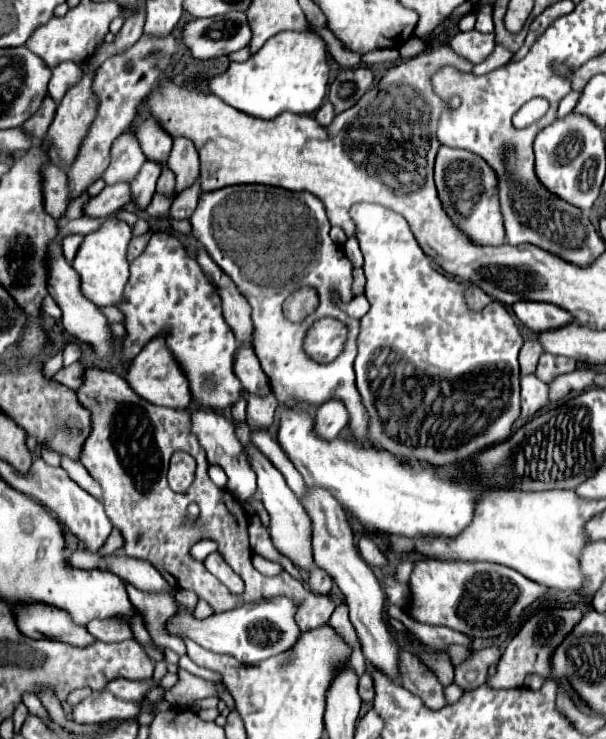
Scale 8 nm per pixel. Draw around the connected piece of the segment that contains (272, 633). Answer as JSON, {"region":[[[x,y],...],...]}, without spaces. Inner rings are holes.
{"region":[[[275,596],[275,598],[267,598],[267,600],[241,604],[239,608],[221,612],[221,614],[213,614],[205,620],[199,620],[195,616],[169,618],[167,630],[173,636],[191,638],[199,646],[203,646],[215,654],[229,654],[243,664],[259,664],[261,660],[277,656],[285,650],[291,650],[291,646],[295,646],[295,642],[301,636],[301,630],[295,622],[297,608],[299,606],[291,598]]]}

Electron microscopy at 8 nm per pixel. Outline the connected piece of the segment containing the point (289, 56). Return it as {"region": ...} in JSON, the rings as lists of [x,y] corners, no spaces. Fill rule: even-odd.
{"region":[[[279,32],[247,62],[231,62],[227,72],[209,80],[209,90],[225,104],[257,118],[271,120],[283,112],[313,114],[319,110],[329,82],[329,56],[315,32]]]}

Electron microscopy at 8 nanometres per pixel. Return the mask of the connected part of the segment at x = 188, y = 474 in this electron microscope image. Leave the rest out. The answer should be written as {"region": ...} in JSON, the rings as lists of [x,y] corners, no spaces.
{"region":[[[175,452],[169,464],[169,486],[175,492],[185,492],[195,476],[195,460],[187,452]]]}

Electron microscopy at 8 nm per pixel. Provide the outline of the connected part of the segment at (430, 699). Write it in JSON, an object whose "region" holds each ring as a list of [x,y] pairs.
{"region":[[[401,650],[401,658],[403,658],[403,682],[401,684],[413,694],[419,694],[419,698],[423,698],[425,706],[429,706],[431,710],[441,710],[443,706],[447,706],[445,692],[443,692],[445,686],[439,682],[437,674],[429,670],[411,652]]]}

